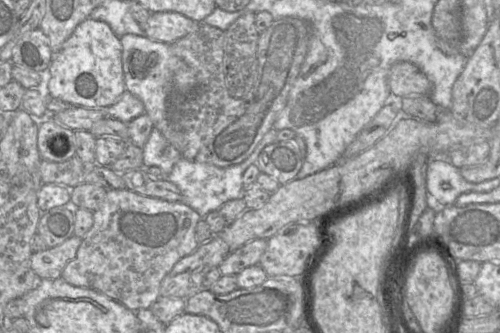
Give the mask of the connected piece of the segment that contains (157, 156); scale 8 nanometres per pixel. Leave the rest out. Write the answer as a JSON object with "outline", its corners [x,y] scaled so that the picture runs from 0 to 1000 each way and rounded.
{"outline":[[[308,381],[286,444],[286,502],[312,498],[338,526],[348,495],[366,471],[364,459],[346,441],[326,402]]]}

